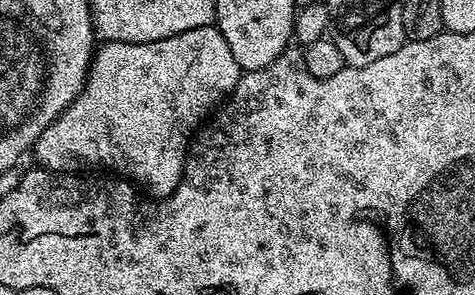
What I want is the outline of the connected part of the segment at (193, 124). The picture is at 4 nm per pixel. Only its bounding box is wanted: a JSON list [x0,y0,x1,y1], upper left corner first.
[33,24,240,199]

